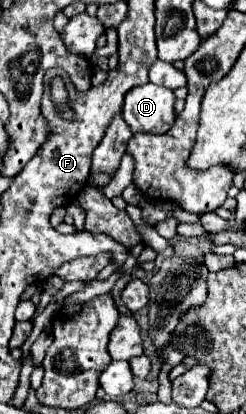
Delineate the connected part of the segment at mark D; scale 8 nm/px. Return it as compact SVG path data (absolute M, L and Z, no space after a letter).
M146 83L130 89L124 99L122 117L134 133L166 133L174 119L174 93L158 85Z

